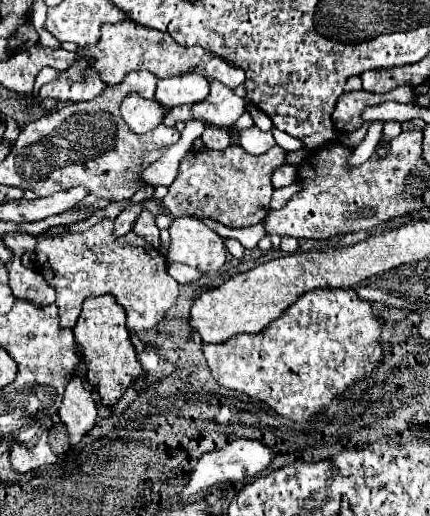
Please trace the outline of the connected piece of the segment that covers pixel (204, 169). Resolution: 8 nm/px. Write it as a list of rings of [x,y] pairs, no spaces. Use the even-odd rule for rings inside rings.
[[[229,146],[225,152],[201,150],[189,152],[179,166],[175,182],[165,196],[165,208],[175,216],[207,216],[219,220],[229,228],[245,228],[261,222],[269,212],[271,200],[271,174],[277,166],[285,164],[281,146],[273,146],[261,156],[245,154],[241,146]]]

